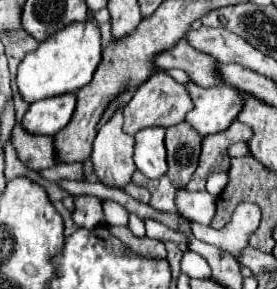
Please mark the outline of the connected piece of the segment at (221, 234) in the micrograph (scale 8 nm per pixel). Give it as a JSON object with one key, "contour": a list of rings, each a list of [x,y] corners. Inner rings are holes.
{"contour":[[[243,202],[235,208],[225,228],[215,230],[211,226],[195,222],[191,222],[191,228],[195,238],[229,252],[235,260],[239,260],[243,250],[249,246],[249,236],[255,232],[255,228],[259,228],[259,220],[261,220],[259,206],[253,202]]]}

